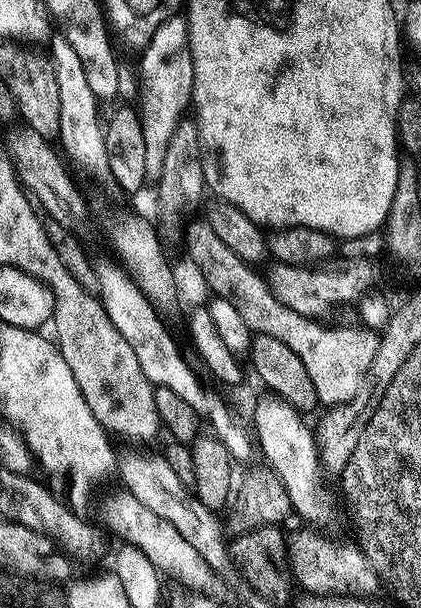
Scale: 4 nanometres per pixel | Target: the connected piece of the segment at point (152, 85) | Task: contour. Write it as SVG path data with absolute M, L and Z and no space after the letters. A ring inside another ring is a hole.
M177 14L170 17L150 38L150 42L142 49L140 64L138 63L138 78L142 83L142 99L138 104L138 115L142 126L142 138L146 138L146 166L149 170L156 170L161 167L166 158L166 146L170 146L170 134L178 126L180 120L185 119L187 110L192 104L192 87L194 86L194 62L192 51L188 41L188 21L183 15Z

